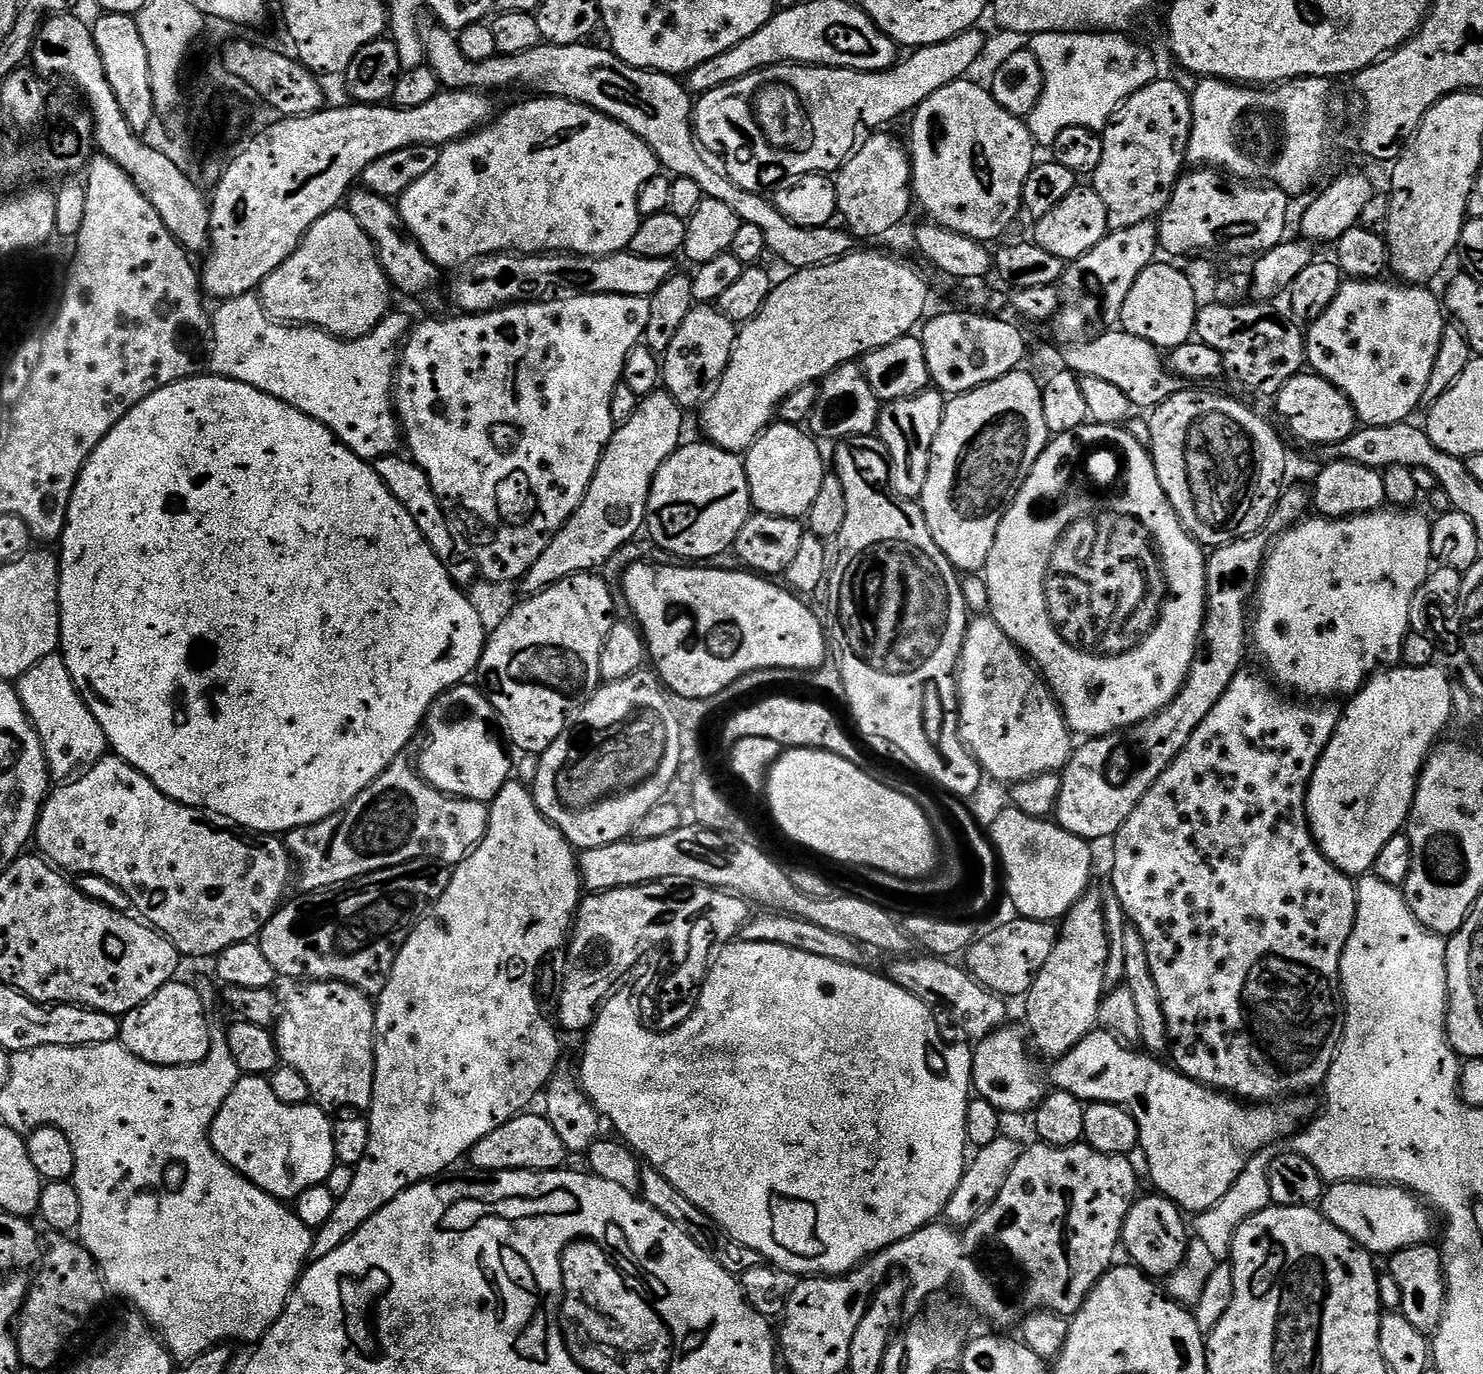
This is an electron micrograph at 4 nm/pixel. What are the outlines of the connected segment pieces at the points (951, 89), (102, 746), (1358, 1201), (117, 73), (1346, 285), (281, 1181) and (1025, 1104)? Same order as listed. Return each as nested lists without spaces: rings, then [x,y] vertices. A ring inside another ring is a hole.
[[[972,78],[963,80],[955,80],[950,82],[950,86],[942,86],[942,90],[938,90],[938,94],[930,94],[930,98],[926,98],[926,102],[922,102],[916,111],[911,113],[910,121],[912,120],[912,144],[910,143],[910,159],[912,162],[912,190],[918,204],[921,204],[926,211],[929,212],[931,219],[942,225],[943,228],[948,228],[951,232],[962,234],[971,240],[981,242],[993,242],[1012,223],[1016,220],[1016,215],[1021,215],[1022,205],[1024,202],[1024,183],[1034,165],[1037,163],[1036,151],[1038,145],[1032,139],[1027,123],[1021,117],[1010,114],[1006,110],[1002,110],[1002,106],[998,106],[998,102],[993,98],[991,91],[987,87],[984,88],[980,84],[975,84]]]
[[[53,654],[42,658],[42,662],[20,677],[18,691],[20,701],[28,711],[28,719],[44,743],[44,757],[48,760],[48,771],[53,781],[67,781],[77,770],[104,759],[110,748],[108,739],[70,678],[63,656]]]
[[[1359,1180],[1332,1182],[1327,1185],[1318,1207],[1331,1224],[1338,1226],[1338,1230],[1345,1232],[1351,1240],[1377,1257],[1388,1258],[1393,1252],[1433,1239],[1433,1213],[1425,1207],[1421,1197],[1409,1192],[1407,1188],[1398,1188],[1395,1184]]]
[[[105,13],[92,24],[92,37],[95,45],[102,54],[102,62],[106,70],[107,80],[122,112],[126,114],[126,120],[131,129],[137,135],[145,135],[145,131],[155,123],[155,105],[151,88],[151,76],[149,72],[148,54],[140,36],[140,30],[133,15],[118,15]]]
[[[1349,279],[1341,283],[1340,293],[1334,302],[1330,302],[1328,309],[1317,320],[1311,321],[1306,332],[1307,367],[1350,398],[1356,419],[1365,428],[1405,423],[1411,417],[1408,415],[1422,404],[1430,382],[1430,370],[1434,370],[1434,358],[1438,358],[1438,346],[1442,346],[1442,334],[1446,327],[1446,312],[1441,297],[1435,296],[1431,287],[1413,286],[1407,282],[1384,283],[1383,279]]]
[[[241,1075],[234,1090],[230,1090],[230,1098],[222,1102],[212,1123],[212,1129],[208,1132],[208,1138],[212,1141],[212,1149],[235,1172],[241,1172],[251,1184],[285,1202],[295,1201],[304,1191],[320,1186],[316,1176],[327,1181],[330,1170],[336,1165],[334,1134],[329,1113],[311,1102],[307,1104],[278,1102],[278,1098],[274,1098],[274,1090],[264,1076]]]
[[[1011,1026],[998,1028],[979,1041],[972,1053],[972,1082],[979,1099],[988,1100],[1004,1114],[1031,1113],[1046,1095],[1046,1088],[1040,1085],[1040,1076],[1028,1057],[1030,1048],[1025,1033],[1021,1029],[1020,1032]]]

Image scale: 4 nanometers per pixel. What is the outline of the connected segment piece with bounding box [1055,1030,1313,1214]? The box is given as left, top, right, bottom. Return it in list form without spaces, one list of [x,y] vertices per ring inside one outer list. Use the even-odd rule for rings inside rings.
[[[1093,1030],[1085,1040],[1078,1042],[1076,1048],[1055,1061],[1055,1087],[1085,1102],[1125,1106],[1136,1104],[1134,1115],[1140,1135],[1138,1148],[1141,1153],[1144,1151],[1146,1159],[1152,1160],[1148,1176],[1156,1187],[1153,1189],[1159,1195],[1173,1200],[1185,1213],[1199,1214],[1210,1210],[1210,1206],[1217,1204],[1222,1194],[1234,1186],[1238,1174],[1246,1170],[1252,1156],[1263,1148],[1275,1145],[1279,1136],[1291,1137],[1313,1115],[1312,1104],[1303,1095],[1297,1094],[1275,1102],[1245,1102],[1233,1098],[1227,1092],[1200,1084],[1189,1076],[1183,1076],[1175,1067],[1167,1063],[1164,1065],[1160,1061],[1163,1059],[1155,1055],[1135,1052],[1132,1048],[1135,1047],[1125,1046],[1120,1037],[1111,1032]]]

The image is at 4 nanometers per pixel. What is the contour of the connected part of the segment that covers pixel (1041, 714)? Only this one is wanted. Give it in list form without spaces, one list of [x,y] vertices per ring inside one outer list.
[[[991,615],[969,619],[958,665],[962,697],[960,737],[988,772],[1005,786],[1043,772],[1059,773],[1074,751],[1073,733],[1052,689],[1035,664]]]

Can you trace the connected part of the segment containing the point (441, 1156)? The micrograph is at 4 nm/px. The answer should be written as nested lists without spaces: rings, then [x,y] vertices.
[[[509,782],[502,786],[502,790],[500,793],[497,794],[496,799],[491,801],[489,810],[488,810],[488,829],[486,830],[486,834],[482,838],[482,842],[480,845],[475,848],[474,851],[470,853],[458,865],[452,868],[452,877],[450,878],[450,886],[446,886],[446,894],[442,894],[442,898],[438,898],[438,902],[432,905],[431,908],[428,909],[427,916],[424,919],[420,920],[416,923],[415,930],[412,931],[410,934],[410,938],[406,938],[406,942],[402,946],[402,950],[398,954],[398,958],[394,962],[394,966],[390,970],[390,978],[388,979],[388,984],[385,986],[383,990],[380,991],[380,995],[378,999],[375,1001],[374,1007],[376,1009],[376,1042],[375,1042],[375,1049],[376,1049],[376,1073],[374,1074],[374,1086],[372,1087],[372,1106],[371,1108],[367,1109],[366,1115],[368,1117],[368,1125],[370,1126],[370,1146],[366,1146],[366,1158],[362,1158],[362,1162],[360,1164],[355,1165],[356,1169],[356,1177],[354,1178],[353,1184],[350,1186],[349,1192],[346,1194],[342,1194],[342,1198],[336,1201],[336,1205],[334,1206],[333,1213],[330,1215],[330,1218],[326,1219],[324,1225],[320,1228],[315,1229],[313,1238],[312,1238],[312,1260],[327,1260],[328,1256],[331,1252],[336,1252],[338,1250],[338,1246],[342,1246],[342,1242],[346,1242],[351,1238],[351,1236],[357,1235],[360,1231],[360,1227],[366,1223],[369,1218],[371,1218],[374,1214],[378,1214],[378,1210],[382,1210],[382,1206],[386,1206],[391,1204],[394,1198],[398,1198],[399,1196],[405,1195],[407,1193],[408,1188],[410,1186],[416,1185],[419,1180],[429,1180],[431,1181],[433,1178],[439,1177],[441,1174],[447,1173],[444,1172],[447,1170],[451,1164],[456,1164],[459,1162],[460,1159],[467,1157],[469,1153],[472,1151],[472,1147],[478,1142],[482,1142],[482,1138],[486,1138],[486,1134],[490,1134],[494,1130],[498,1130],[498,1126],[506,1126],[506,1122],[510,1122],[515,1118],[515,1116],[519,1116],[521,1114],[527,1113],[529,1111],[528,1108],[532,1104],[532,1099],[535,1098],[536,1095],[539,1097],[541,1093],[545,1091],[545,1088],[548,1087],[549,1081],[555,1076],[558,1072],[558,1069],[561,1067],[560,1064],[560,1036],[561,1033],[558,1031],[557,1025],[553,1023],[551,1019],[550,1021],[544,1017],[544,1012],[540,1009],[540,1000],[536,997],[536,971],[540,968],[540,963],[543,962],[544,959],[547,958],[548,952],[556,952],[565,947],[566,941],[569,939],[570,933],[572,931],[572,925],[574,923],[574,917],[576,915],[576,910],[580,906],[580,901],[582,899],[582,881],[580,878],[580,862],[578,859],[578,852],[577,849],[573,848],[571,844],[568,843],[568,840],[562,835],[560,831],[552,825],[551,822],[546,819],[545,816],[541,814],[538,810],[538,806],[536,805],[536,799],[532,797],[532,793],[530,791],[529,785],[522,784],[519,782]]]

